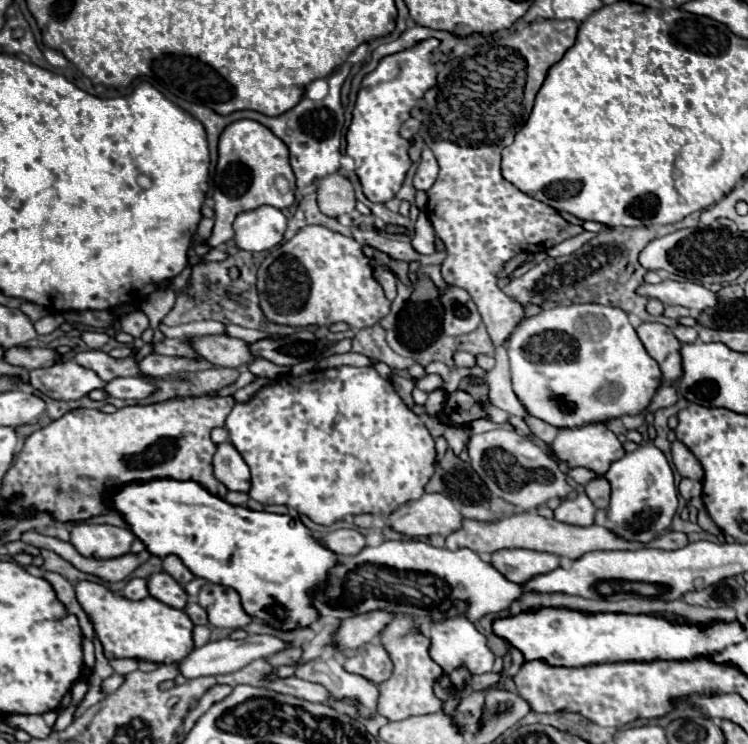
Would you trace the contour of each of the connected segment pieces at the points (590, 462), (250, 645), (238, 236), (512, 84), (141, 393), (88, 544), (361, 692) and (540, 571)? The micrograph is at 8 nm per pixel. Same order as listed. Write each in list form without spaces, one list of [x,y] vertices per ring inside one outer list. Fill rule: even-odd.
[[[591,423],[585,427],[577,427],[577,429],[561,429],[561,433],[555,437],[551,447],[553,447],[555,455],[559,459],[563,459],[569,467],[585,467],[599,477],[607,473],[607,469],[611,467],[613,461],[617,461],[625,455],[621,441],[603,423]]]
[[[249,635],[243,641],[233,641],[233,639],[227,637],[227,639],[219,639],[219,641],[209,641],[203,647],[195,647],[185,659],[179,661],[177,669],[179,669],[179,673],[185,679],[197,679],[197,677],[205,677],[205,675],[233,673],[233,671],[239,671],[241,667],[249,665],[251,661],[261,659],[261,657],[271,657],[271,655],[275,655],[277,651],[281,651],[285,647],[287,645],[281,639],[271,637],[271,635]]]
[[[271,205],[243,211],[233,221],[235,245],[245,251],[265,251],[281,243],[287,229],[287,217]]]
[[[539,19],[523,31],[491,37],[463,57],[439,61],[437,87],[427,93],[423,105],[425,119],[421,135],[439,163],[437,181],[427,191],[427,217],[447,251],[441,275],[449,285],[457,285],[471,295],[497,347],[497,363],[491,371],[476,370],[476,366],[449,368],[438,361],[425,369],[429,374],[441,376],[448,393],[458,388],[458,381],[463,377],[480,376],[489,383],[489,401],[515,417],[527,417],[527,411],[511,389],[505,339],[519,325],[525,311],[517,301],[511,301],[501,293],[497,275],[519,251],[547,251],[553,245],[583,233],[583,229],[567,223],[555,209],[535,201],[509,183],[501,175],[499,161],[501,149],[513,141],[519,127],[527,121],[547,69],[573,47],[577,27],[579,23],[571,19]],[[531,79],[533,93],[527,93],[525,87]]]
[[[119,377],[109,381],[105,391],[111,397],[119,397],[119,399],[145,399],[151,393],[155,393],[155,385],[139,377]]]
[[[77,523],[71,529],[71,545],[83,557],[115,559],[127,555],[135,535],[129,529],[113,527],[107,523]]]
[[[319,657],[307,661],[295,669],[295,677],[321,683],[333,697],[353,697],[359,701],[357,709],[361,715],[371,715],[377,711],[379,689],[365,677],[347,673],[337,657]]]
[[[499,549],[491,553],[489,563],[509,581],[525,585],[537,575],[545,575],[559,565],[559,557],[529,549]]]

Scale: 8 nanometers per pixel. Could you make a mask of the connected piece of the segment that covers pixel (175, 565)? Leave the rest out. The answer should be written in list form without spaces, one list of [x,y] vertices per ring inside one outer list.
[[[177,555],[163,557],[163,571],[167,571],[179,585],[187,585],[189,581],[195,579],[195,575],[183,565],[183,561]]]

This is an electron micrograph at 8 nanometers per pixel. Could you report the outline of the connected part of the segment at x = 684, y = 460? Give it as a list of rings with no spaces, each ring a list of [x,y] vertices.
[[[675,441],[671,445],[671,453],[673,453],[673,463],[675,463],[681,477],[695,479],[695,481],[703,479],[703,469],[701,469],[699,461],[695,459],[695,455],[681,441]]]

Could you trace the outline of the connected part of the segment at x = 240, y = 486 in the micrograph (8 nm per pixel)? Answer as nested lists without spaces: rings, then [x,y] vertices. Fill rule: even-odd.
[[[231,443],[217,445],[217,453],[213,457],[215,477],[229,489],[229,491],[249,491],[251,475],[249,467],[239,455],[239,451]]]

